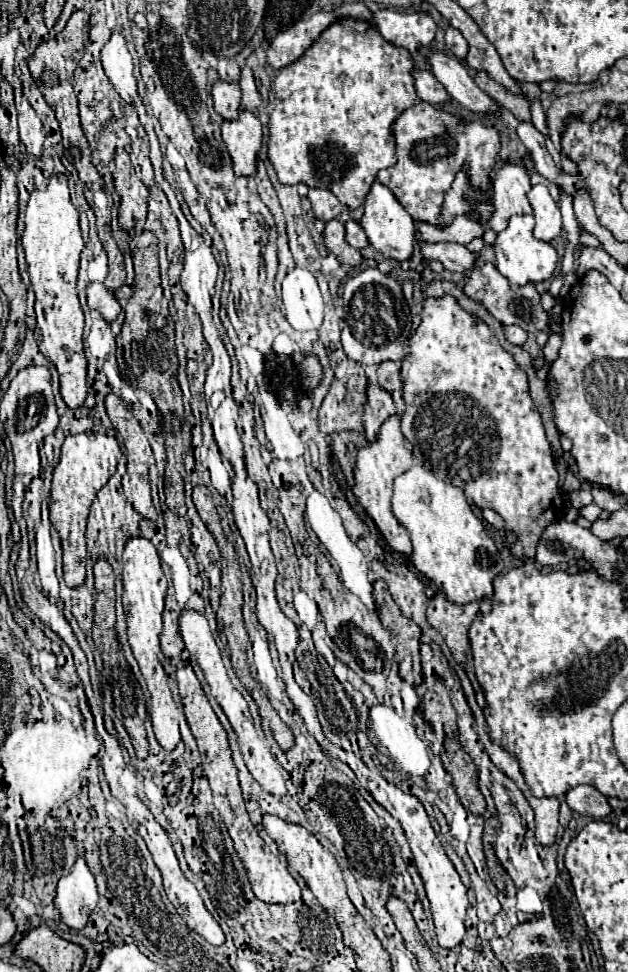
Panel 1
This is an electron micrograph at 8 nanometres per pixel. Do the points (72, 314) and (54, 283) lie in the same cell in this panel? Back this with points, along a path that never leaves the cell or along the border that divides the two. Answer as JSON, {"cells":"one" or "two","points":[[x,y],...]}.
{"cells":"one","points":[[65,299]]}

